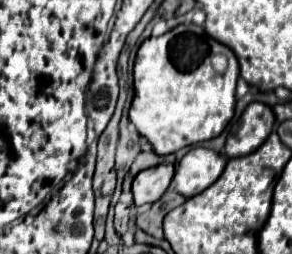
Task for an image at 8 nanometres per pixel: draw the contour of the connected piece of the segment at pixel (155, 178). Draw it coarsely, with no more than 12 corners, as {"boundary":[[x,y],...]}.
{"boundary":[[157,165],[133,179],[135,205],[157,201],[169,187],[173,165]]}

